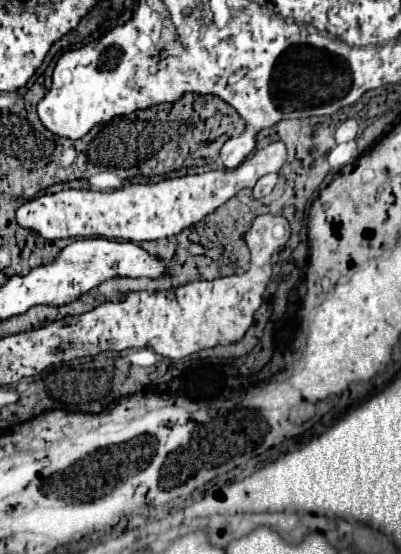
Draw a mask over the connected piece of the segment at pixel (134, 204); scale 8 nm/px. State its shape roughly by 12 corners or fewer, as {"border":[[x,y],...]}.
{"border":[[286,161],[112,192],[64,189],[16,209],[44,239],[178,235]]}

